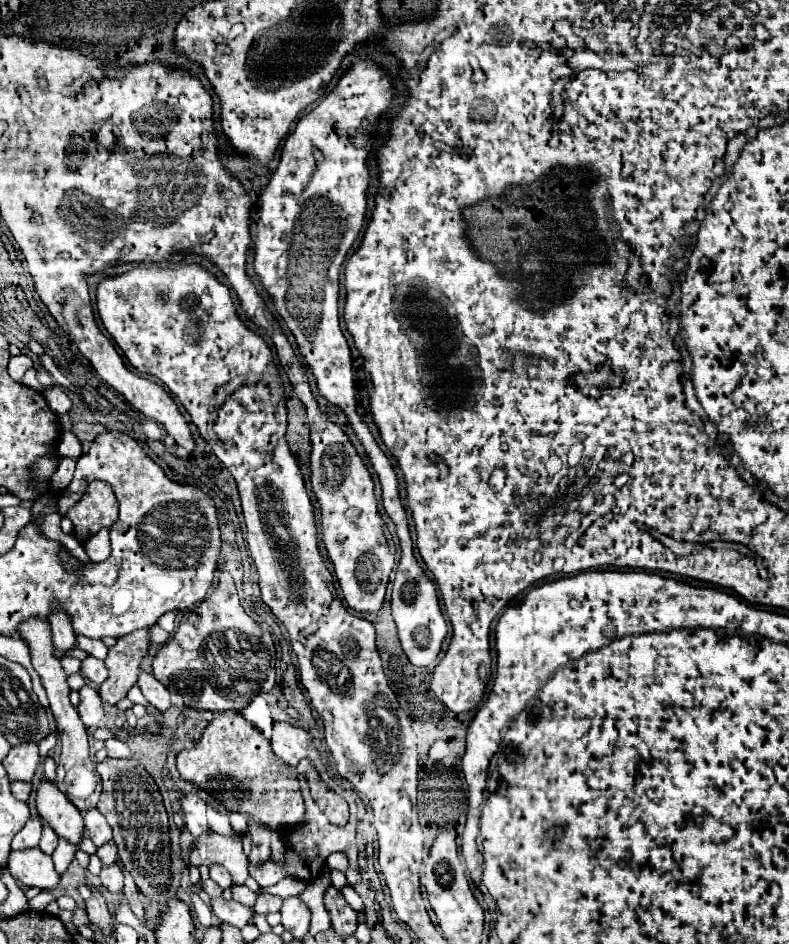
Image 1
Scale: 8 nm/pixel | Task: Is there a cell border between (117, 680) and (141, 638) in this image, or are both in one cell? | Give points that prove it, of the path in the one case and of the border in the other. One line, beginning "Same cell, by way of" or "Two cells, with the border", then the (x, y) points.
Same cell, by way of (121, 666)

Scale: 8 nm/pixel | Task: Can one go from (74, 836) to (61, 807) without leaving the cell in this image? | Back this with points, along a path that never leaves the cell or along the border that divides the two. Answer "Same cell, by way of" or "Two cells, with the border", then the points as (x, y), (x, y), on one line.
Same cell, by way of (73, 834)

